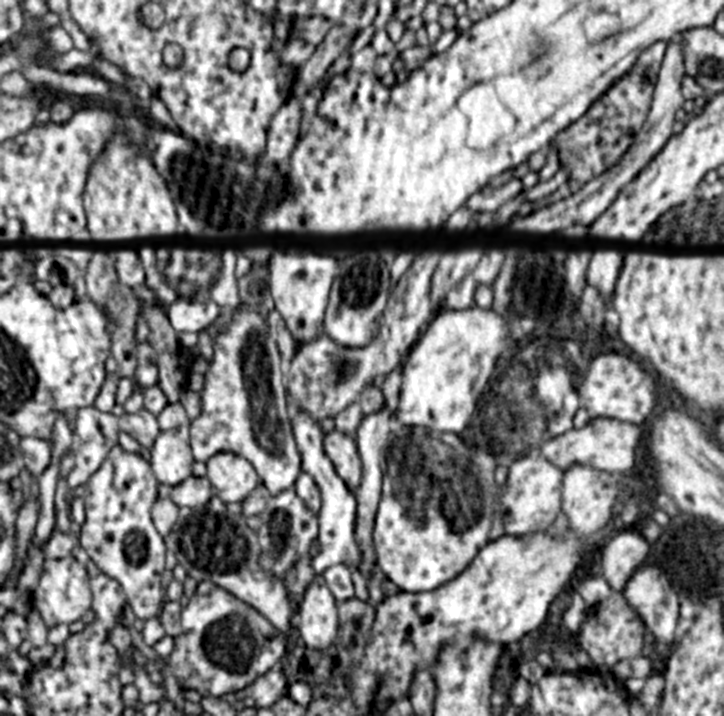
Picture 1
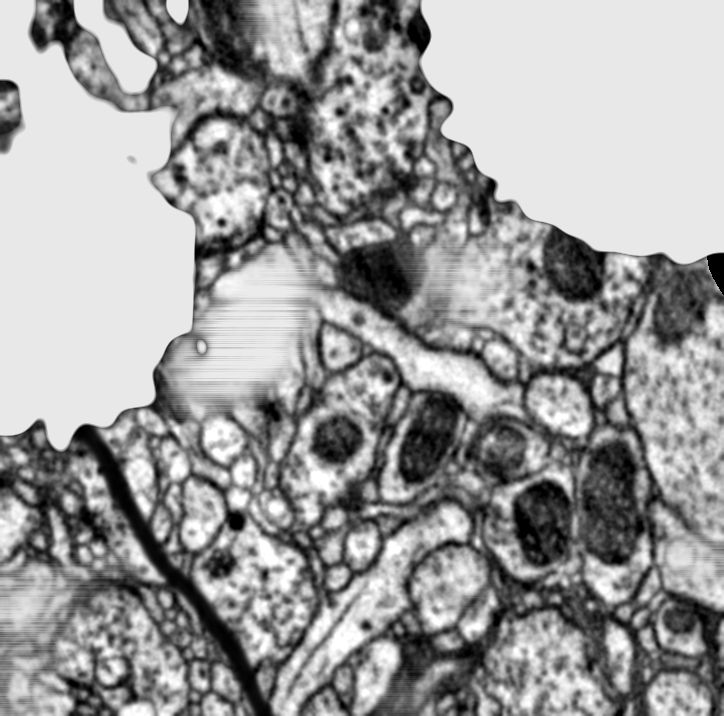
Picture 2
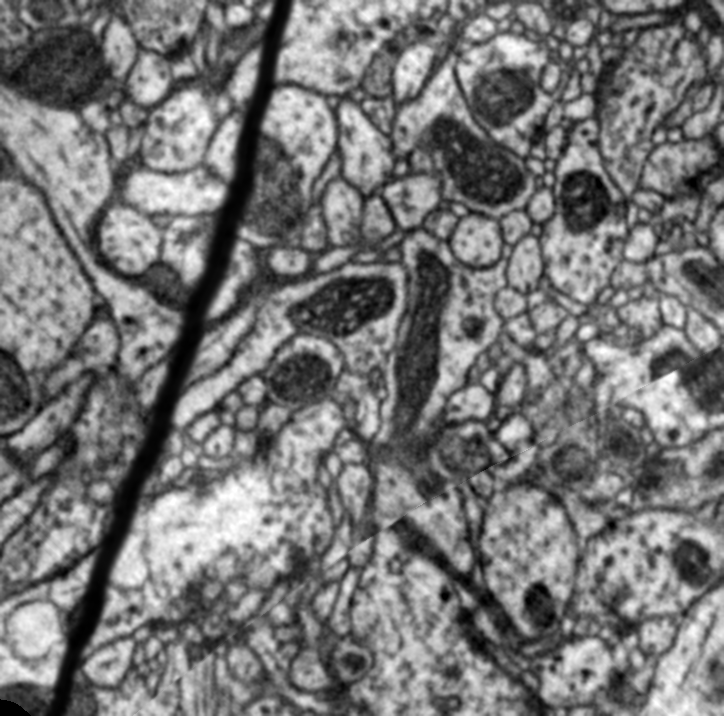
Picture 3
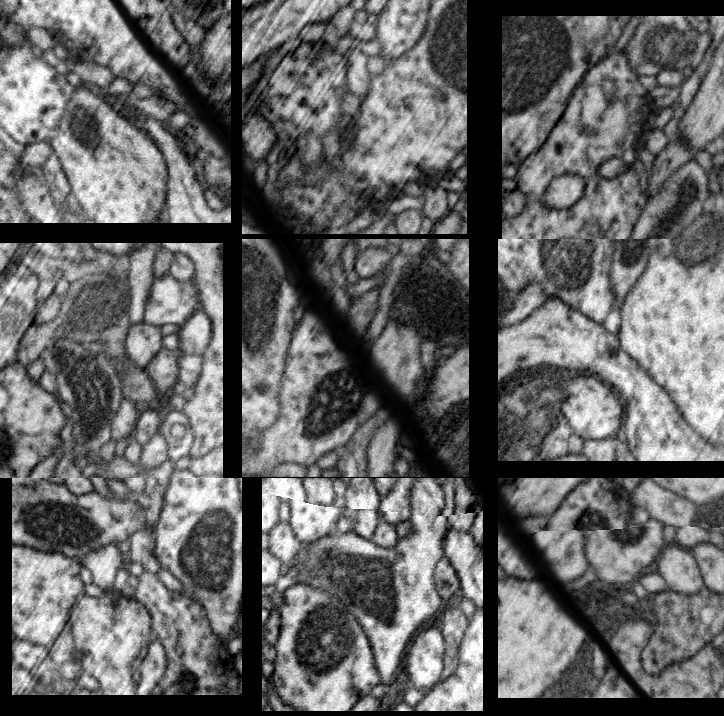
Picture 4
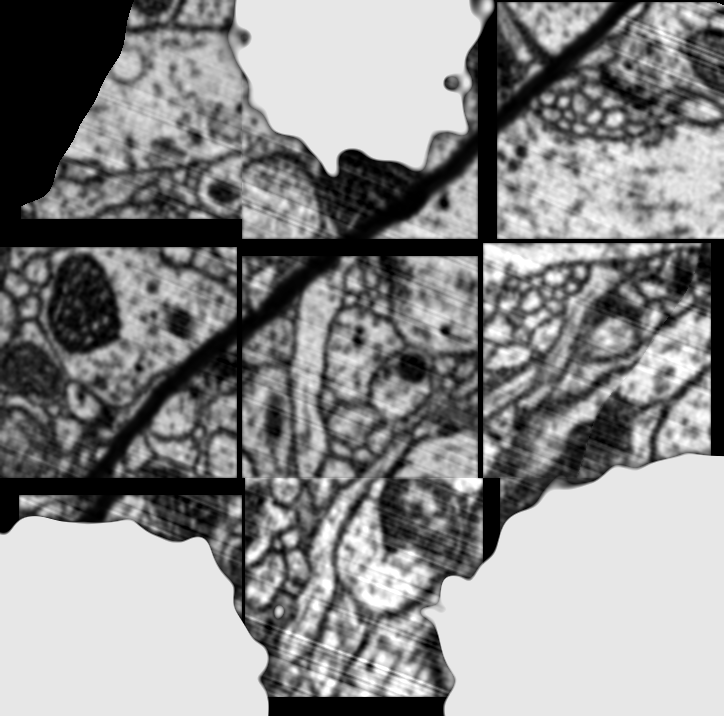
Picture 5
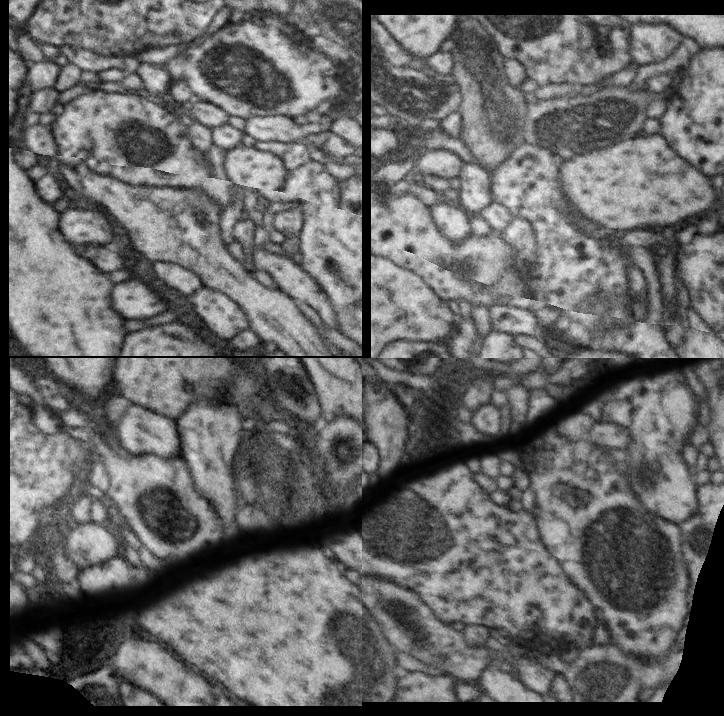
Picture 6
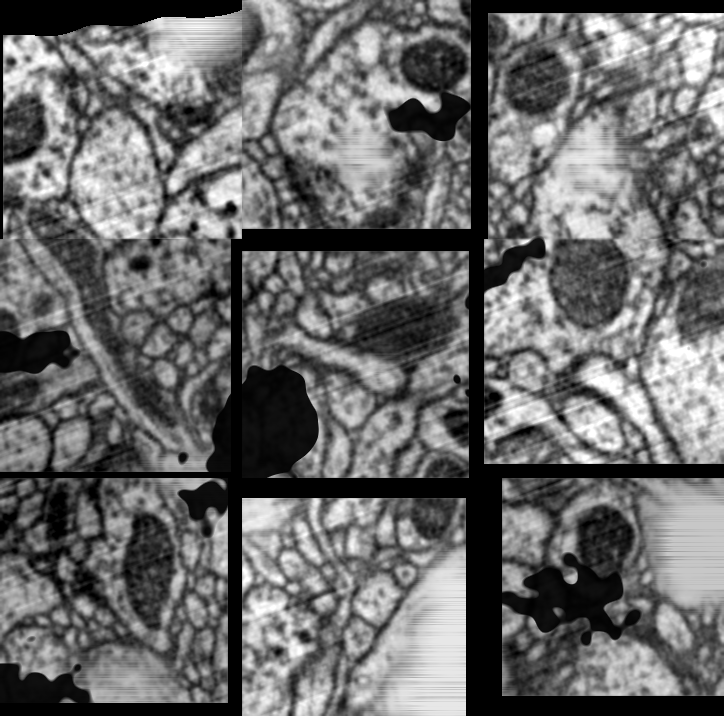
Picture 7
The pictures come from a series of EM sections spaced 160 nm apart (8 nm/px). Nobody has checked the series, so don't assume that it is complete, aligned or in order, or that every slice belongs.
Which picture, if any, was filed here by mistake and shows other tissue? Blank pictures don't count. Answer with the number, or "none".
none

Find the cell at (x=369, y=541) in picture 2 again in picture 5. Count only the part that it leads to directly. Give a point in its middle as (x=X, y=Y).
(x=338, y=475)

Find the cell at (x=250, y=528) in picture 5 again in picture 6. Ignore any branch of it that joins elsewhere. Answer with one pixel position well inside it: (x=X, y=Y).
(x=289, y=276)

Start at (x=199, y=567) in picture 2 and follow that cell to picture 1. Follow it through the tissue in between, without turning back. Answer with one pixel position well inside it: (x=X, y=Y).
(x=224, y=646)

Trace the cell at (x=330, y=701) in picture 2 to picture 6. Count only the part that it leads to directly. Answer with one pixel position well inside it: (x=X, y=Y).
(x=79, y=226)

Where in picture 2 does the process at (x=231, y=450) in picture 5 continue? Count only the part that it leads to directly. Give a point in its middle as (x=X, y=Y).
(x=204, y=511)

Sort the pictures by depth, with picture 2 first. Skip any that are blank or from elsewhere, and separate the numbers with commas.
2, 7, 6, 4, 3, 1, 5

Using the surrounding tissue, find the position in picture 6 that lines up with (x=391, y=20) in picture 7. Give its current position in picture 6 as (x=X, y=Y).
(x=705, y=443)

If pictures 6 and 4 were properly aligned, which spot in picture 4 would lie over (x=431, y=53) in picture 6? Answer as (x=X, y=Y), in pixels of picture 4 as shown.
(x=45, y=400)

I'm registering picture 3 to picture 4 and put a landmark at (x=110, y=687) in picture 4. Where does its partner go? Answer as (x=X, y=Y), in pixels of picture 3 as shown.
(x=716, y=118)

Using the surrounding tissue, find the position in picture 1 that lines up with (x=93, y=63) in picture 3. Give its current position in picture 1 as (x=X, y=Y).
(x=675, y=566)

